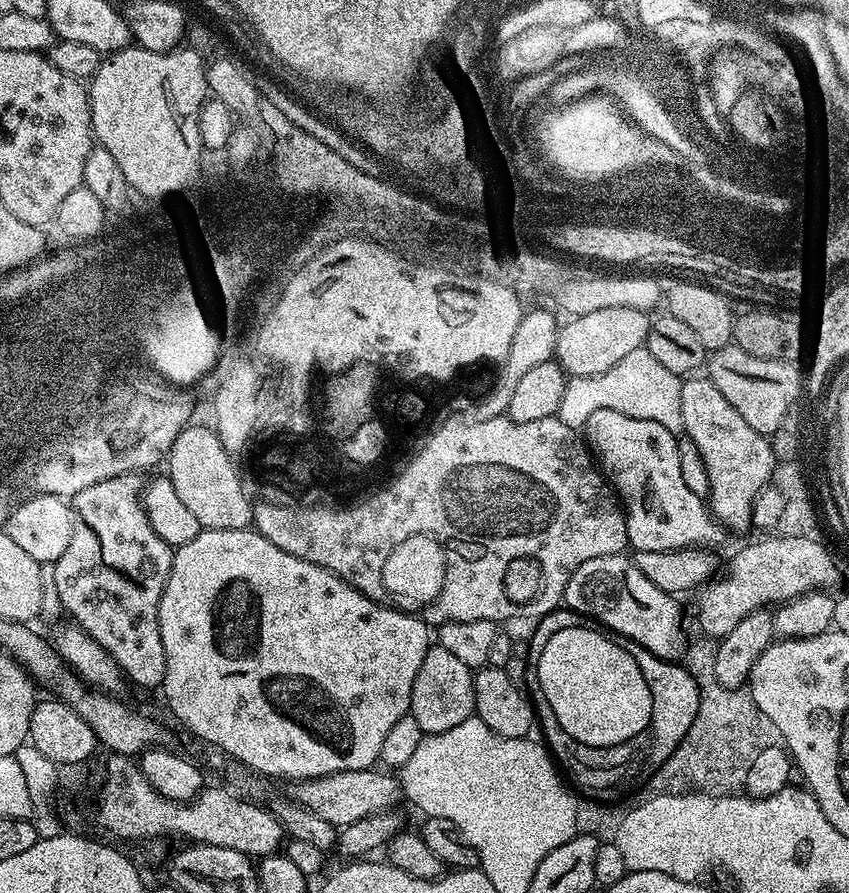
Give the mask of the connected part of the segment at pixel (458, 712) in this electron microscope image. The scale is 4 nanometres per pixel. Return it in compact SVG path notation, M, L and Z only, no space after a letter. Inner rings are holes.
M429 647L410 694L410 714L424 733L454 730L454 726L462 726L466 718L473 716L476 711L473 675L473 669L468 668L466 662L460 661L455 654L450 654L450 650Z

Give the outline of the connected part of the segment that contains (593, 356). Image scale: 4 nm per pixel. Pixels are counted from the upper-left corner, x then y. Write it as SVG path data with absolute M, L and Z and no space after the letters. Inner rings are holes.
M607 308L606 310L594 310L590 314L581 316L573 315L568 325L561 327L556 333L556 350L554 359L569 377L593 376L602 374L614 366L614 362L622 362L626 354L638 350L647 341L650 320L645 313L629 308Z

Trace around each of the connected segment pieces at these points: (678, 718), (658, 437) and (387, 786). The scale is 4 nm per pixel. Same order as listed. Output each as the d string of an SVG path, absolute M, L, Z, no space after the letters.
M651 654L637 655L636 661L646 678L646 686L650 686L652 699L650 756L651 759L653 756L654 761L661 762L679 746L690 726L694 725L694 716L698 714L700 705L700 688L696 685L696 679L686 671L683 663L664 660Z
M594 410L582 429L586 447L601 473L622 501L628 522L628 542L636 552L693 546L716 546L724 540L725 525L712 515L707 503L686 487L678 470L677 437L666 426L642 418L618 414L618 410Z
M375 767L363 768L362 770L346 770L338 774L319 776L313 780L299 781L299 783L295 785L296 793L294 793L294 799L297 804L302 805L306 810L318 814L318 818L323 818L323 820L325 820L327 824L331 824L333 828L337 830L345 828L348 824L358 822L360 819L379 816L380 813L393 809L395 807L393 806L394 804L398 802L401 803L402 789L399 779L387 771L376 771L377 769Z

